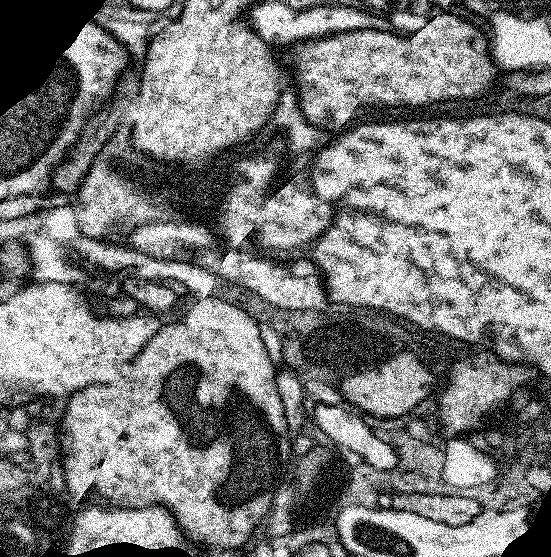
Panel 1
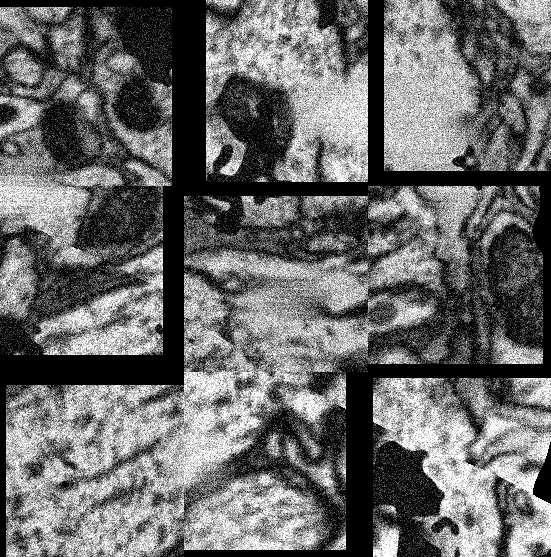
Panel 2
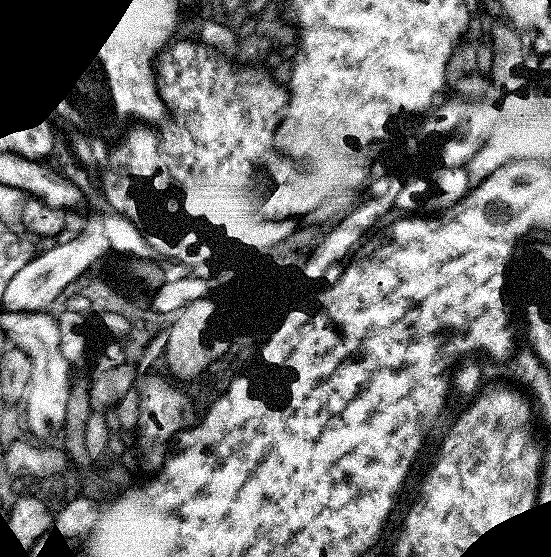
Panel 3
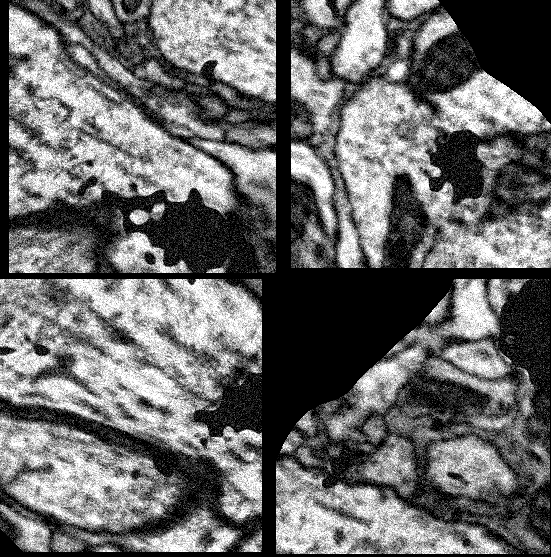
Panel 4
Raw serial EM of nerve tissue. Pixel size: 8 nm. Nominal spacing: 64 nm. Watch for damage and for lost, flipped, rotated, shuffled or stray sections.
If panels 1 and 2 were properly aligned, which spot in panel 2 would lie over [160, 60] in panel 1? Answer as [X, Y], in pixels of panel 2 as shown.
[456, 424]

